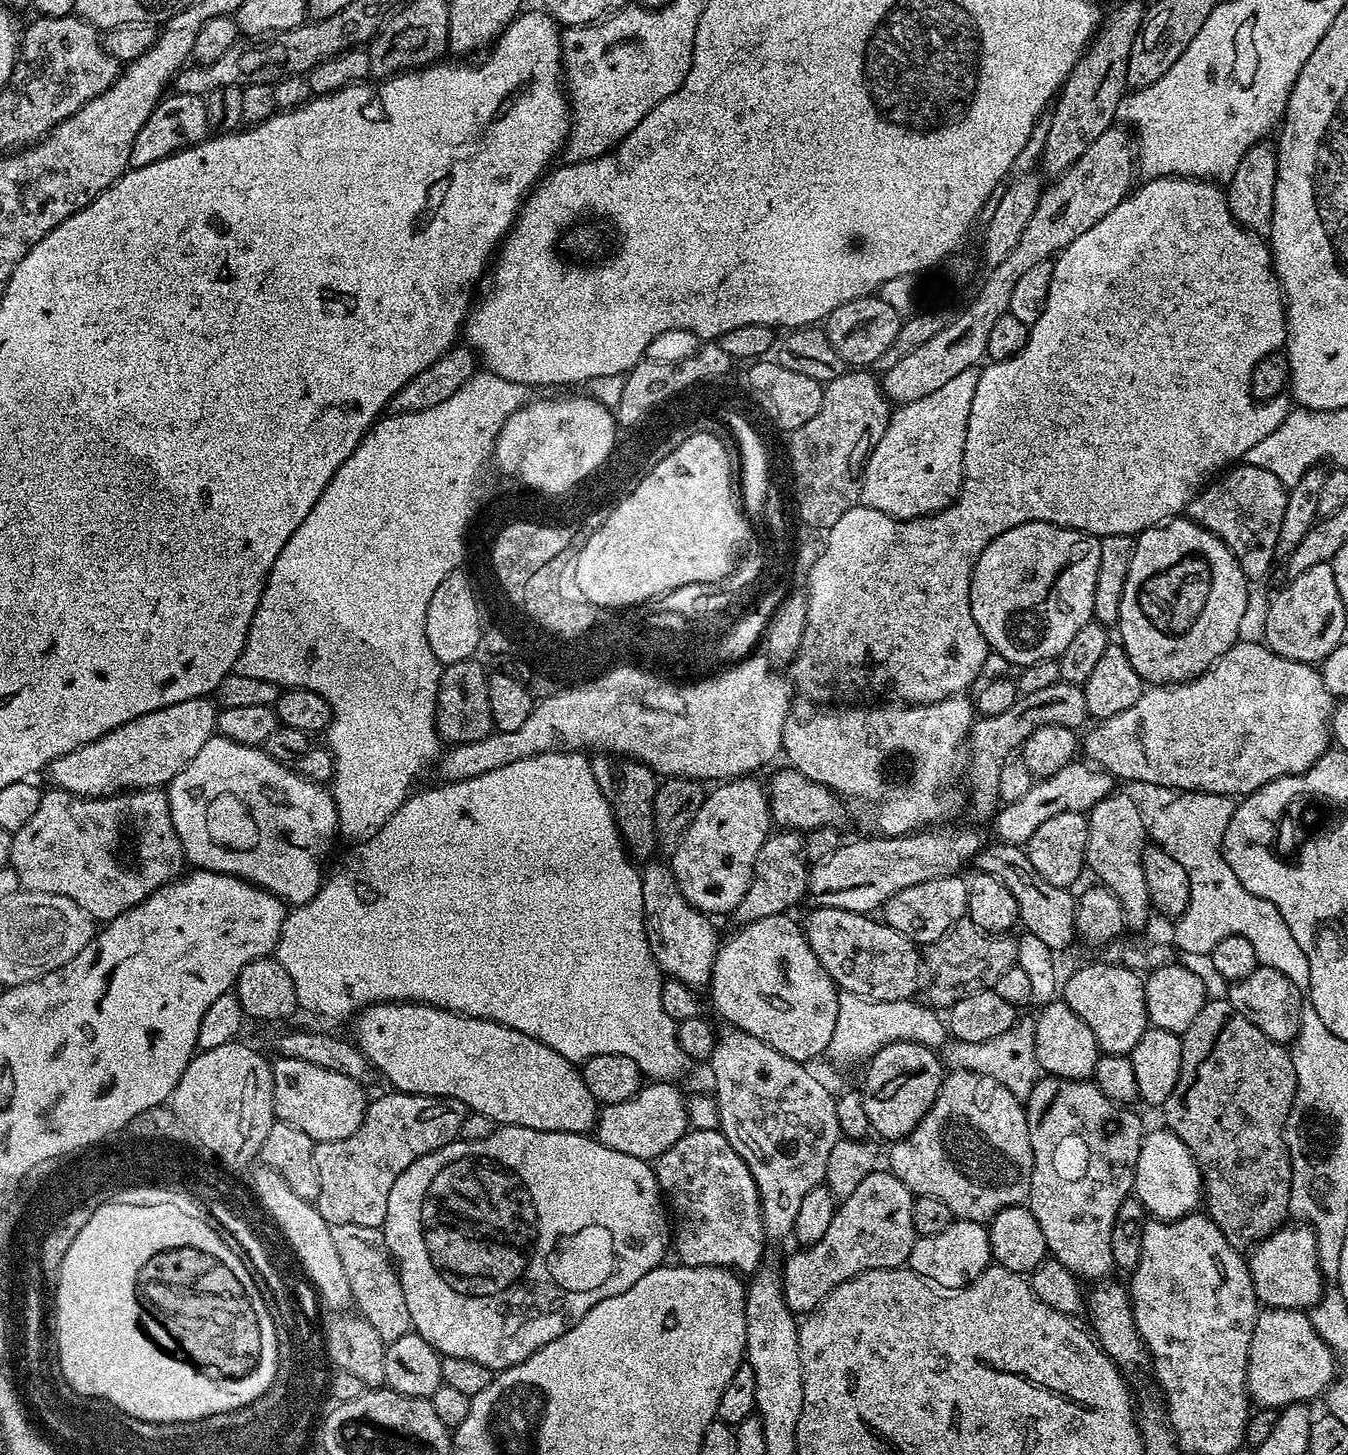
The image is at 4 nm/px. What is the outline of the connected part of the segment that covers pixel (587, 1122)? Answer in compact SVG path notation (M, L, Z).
M393 1002L372 1004L355 1013L354 1043L368 1061L392 1083L397 1092L418 1096L449 1096L467 1104L473 1112L486 1114L497 1126L517 1124L530 1130L591 1133L596 1127L598 1105L586 1090L584 1073L562 1054L513 1028L477 1016L464 1016L429 1004Z

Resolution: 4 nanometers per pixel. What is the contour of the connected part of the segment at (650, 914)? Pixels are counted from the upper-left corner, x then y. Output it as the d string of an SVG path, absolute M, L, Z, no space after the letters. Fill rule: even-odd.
M667 863L643 865L640 881L644 929L650 942L650 954L654 954L654 962L665 977L679 982L683 987L703 989L712 979L716 952L722 943L721 937L716 937L713 917L686 902Z

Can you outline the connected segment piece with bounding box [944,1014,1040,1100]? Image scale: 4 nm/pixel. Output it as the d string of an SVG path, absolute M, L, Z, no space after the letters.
M1033 1015L1019 1017L1014 1027L986 1042L966 1043L951 1041L944 1050L945 1063L954 1070L986 1074L1001 1082L1015 1097L1026 1100L1040 1077L1037 1058L1034 1054L1034 1039L1037 1024Z

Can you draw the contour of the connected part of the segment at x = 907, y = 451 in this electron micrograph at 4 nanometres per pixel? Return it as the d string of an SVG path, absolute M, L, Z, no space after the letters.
M979 367L962 370L962 374L950 378L950 382L926 394L926 398L899 405L889 415L882 438L878 438L862 464L860 504L863 507L882 510L882 514L890 514L896 520L919 520L921 516L932 516L954 503L964 481L966 422L970 422L970 405L974 403L974 390L978 390L979 377Z

